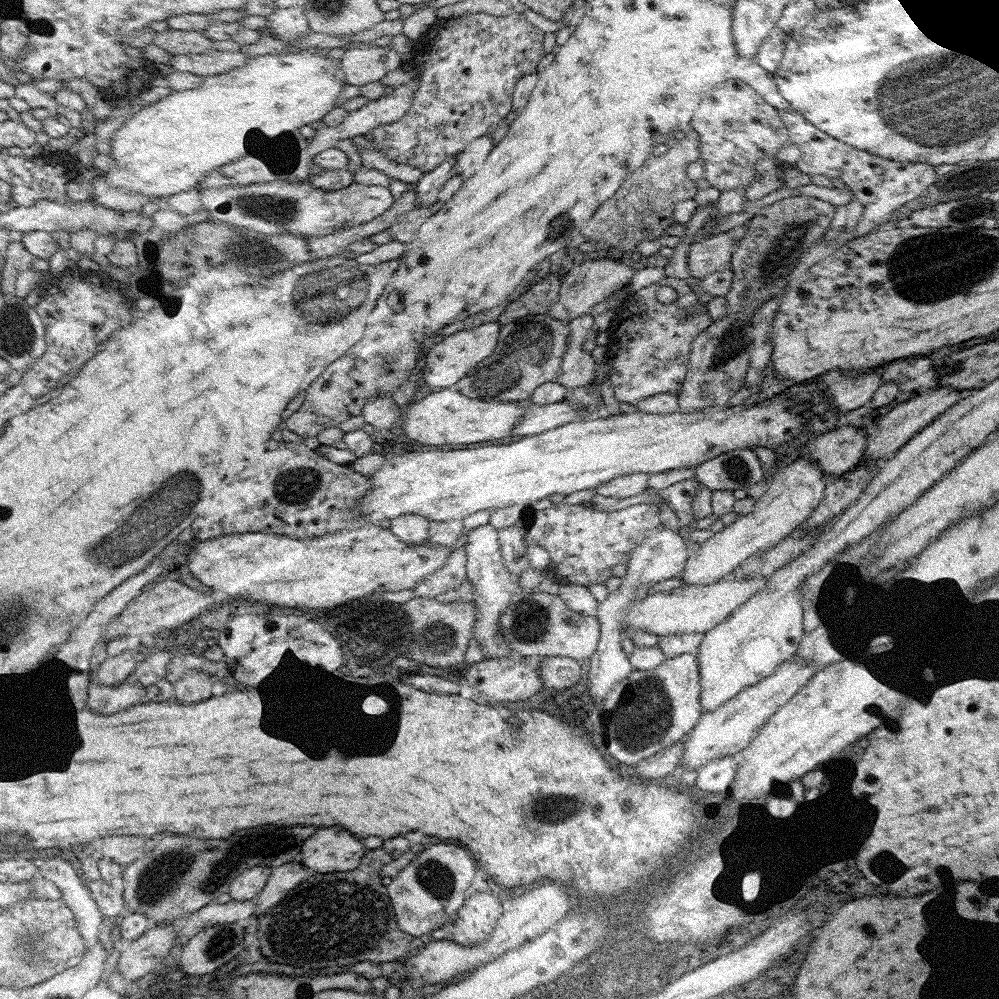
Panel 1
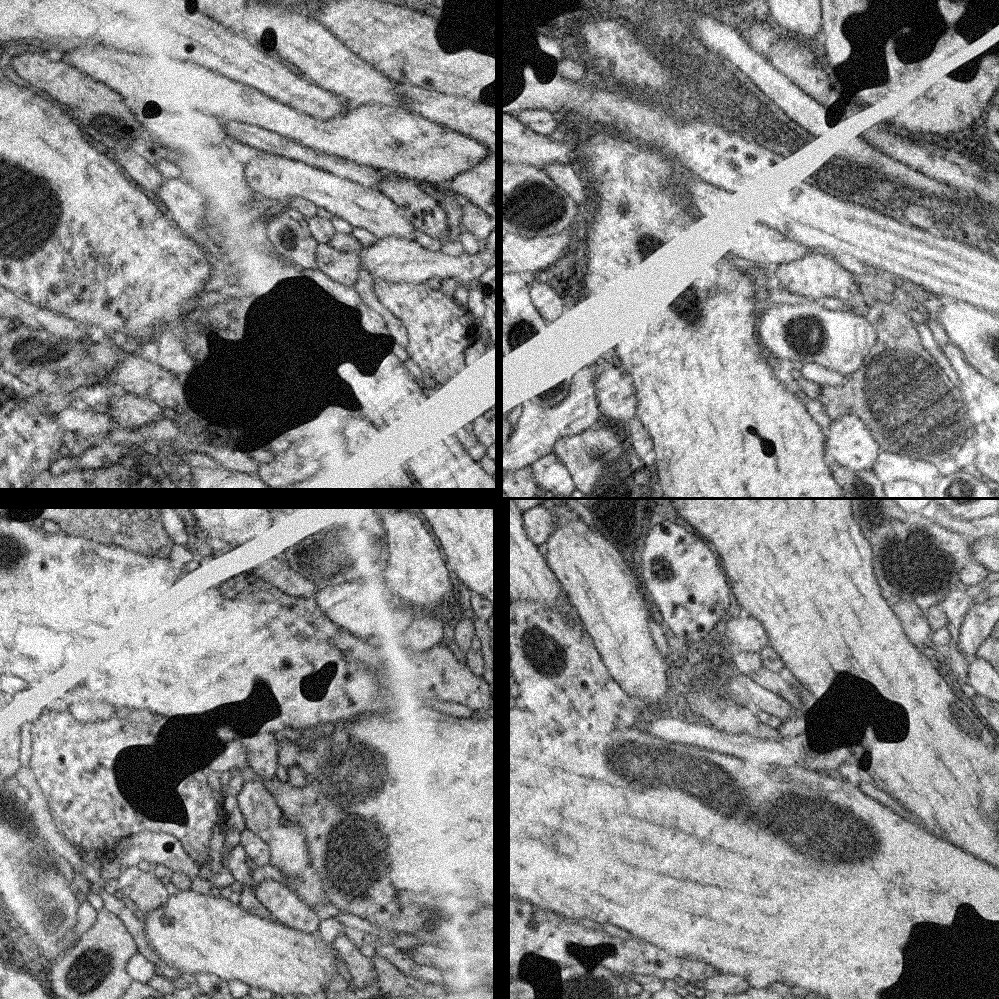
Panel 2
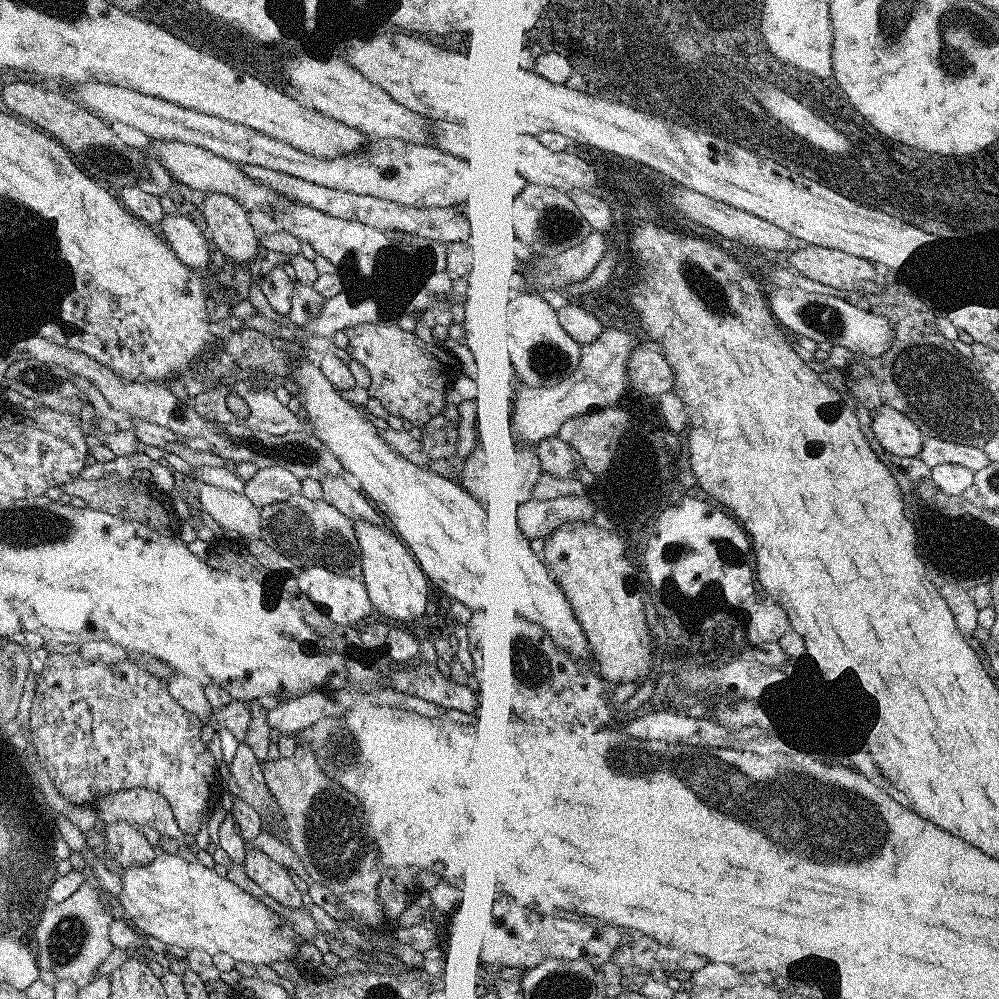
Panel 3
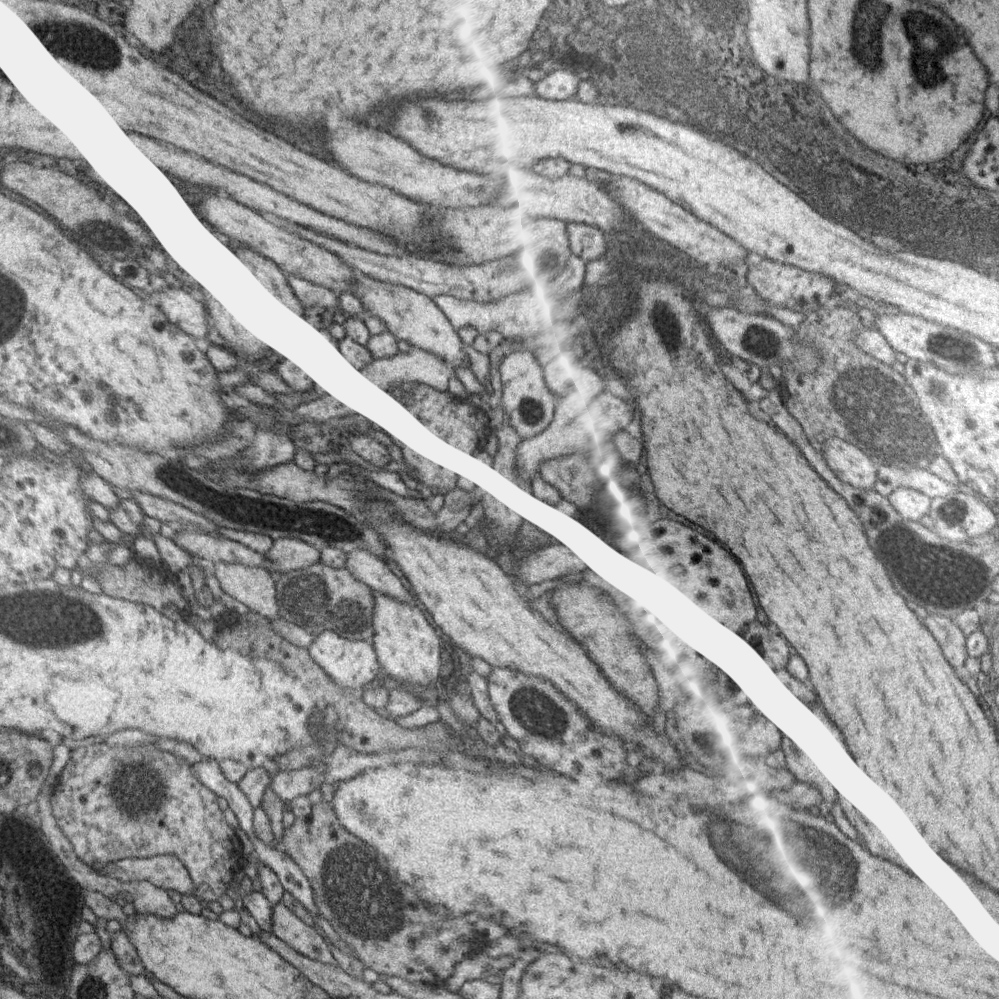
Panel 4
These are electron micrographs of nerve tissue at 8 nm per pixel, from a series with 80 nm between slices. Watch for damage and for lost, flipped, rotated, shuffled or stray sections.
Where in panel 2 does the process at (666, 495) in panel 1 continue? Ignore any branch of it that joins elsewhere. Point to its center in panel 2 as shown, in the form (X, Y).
(342, 268)

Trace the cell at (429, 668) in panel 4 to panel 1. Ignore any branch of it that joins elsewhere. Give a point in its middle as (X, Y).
(442, 419)

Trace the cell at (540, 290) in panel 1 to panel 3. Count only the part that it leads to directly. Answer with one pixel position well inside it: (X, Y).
(267, 557)

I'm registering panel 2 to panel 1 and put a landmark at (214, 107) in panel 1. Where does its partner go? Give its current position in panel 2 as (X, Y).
(244, 958)

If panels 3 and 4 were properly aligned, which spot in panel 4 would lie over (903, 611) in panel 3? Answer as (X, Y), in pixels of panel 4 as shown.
(896, 643)

